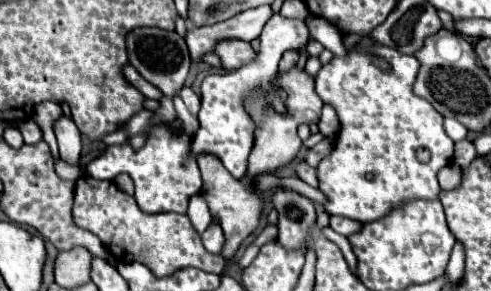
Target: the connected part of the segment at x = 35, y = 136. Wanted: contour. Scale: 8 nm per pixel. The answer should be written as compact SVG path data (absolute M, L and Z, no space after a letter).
M30 119L30 121L22 121L22 123L18 123L18 129L20 129L22 135L24 135L24 143L34 145L34 143L42 141L42 131L40 131L40 127L38 127L32 119Z

